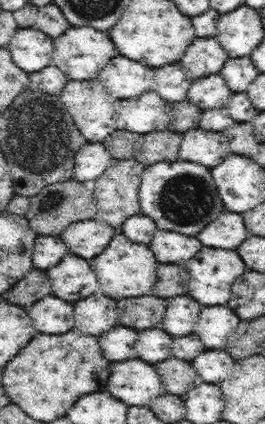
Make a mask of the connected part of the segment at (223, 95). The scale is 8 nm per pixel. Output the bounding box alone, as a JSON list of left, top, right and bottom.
[186,73,233,110]

